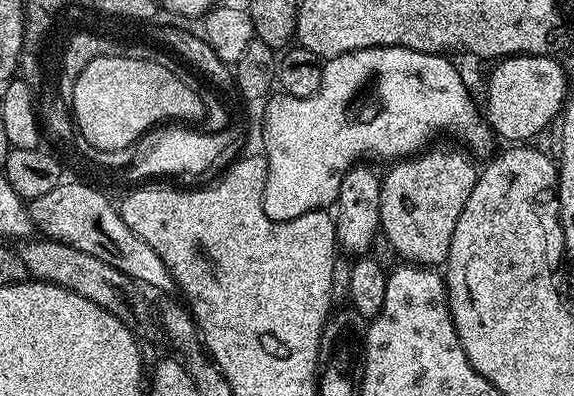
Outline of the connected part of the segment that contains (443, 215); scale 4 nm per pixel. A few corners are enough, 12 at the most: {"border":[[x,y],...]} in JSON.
{"border":[[429,147],[381,179],[380,232],[400,260],[446,262],[478,177]]}

